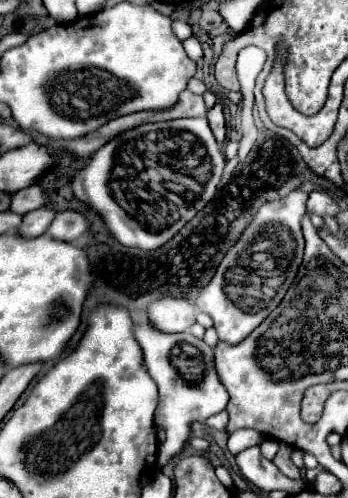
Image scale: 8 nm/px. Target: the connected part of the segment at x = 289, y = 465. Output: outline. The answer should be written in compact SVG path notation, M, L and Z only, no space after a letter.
M280 443L280 451L278 451L276 457L274 457L274 465L276 465L284 475L296 479L296 477L302 475L302 471L290 461L290 453L292 453L292 447L290 447L288 443Z

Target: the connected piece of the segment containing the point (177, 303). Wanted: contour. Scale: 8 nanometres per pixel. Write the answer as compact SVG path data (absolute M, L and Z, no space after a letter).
M162 297L148 307L148 323L162 333L182 333L196 323L196 305L186 299Z

